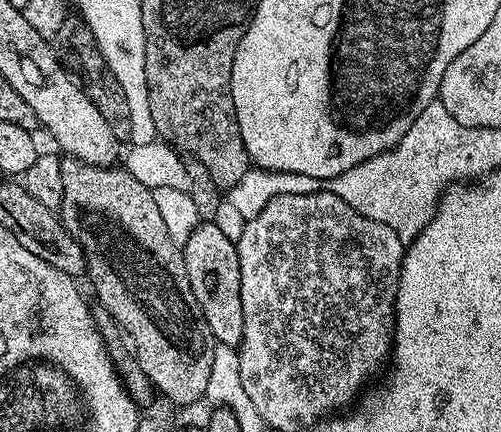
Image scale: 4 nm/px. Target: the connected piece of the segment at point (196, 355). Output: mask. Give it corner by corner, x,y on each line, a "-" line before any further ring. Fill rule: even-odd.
68,156
61,160
61,187
63,201
57,212
63,228
79,242
82,256
87,256
87,277
95,288
95,297
103,304
104,311
127,332
130,348
141,371
145,371
152,386
158,392
160,389
173,404
202,402
217,342
189,287
180,246
169,239
169,231
165,231
165,223
157,212
157,203
153,203
151,190
139,183
125,167
85,165

